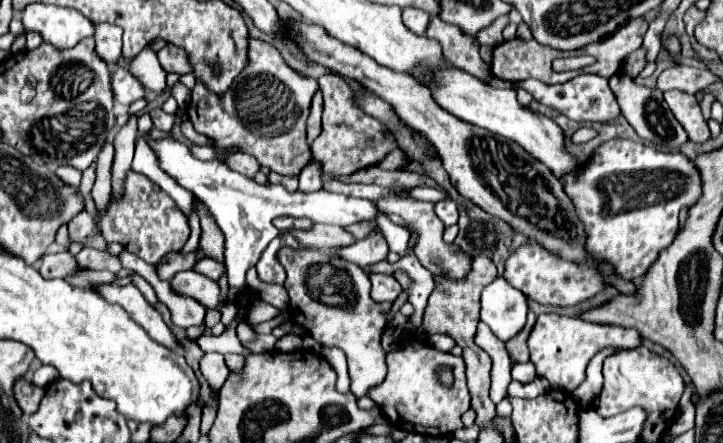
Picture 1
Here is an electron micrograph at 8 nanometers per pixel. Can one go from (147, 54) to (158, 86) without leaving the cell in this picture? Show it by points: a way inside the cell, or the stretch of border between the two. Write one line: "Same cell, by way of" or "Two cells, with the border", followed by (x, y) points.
Same cell, by way of (149, 70)

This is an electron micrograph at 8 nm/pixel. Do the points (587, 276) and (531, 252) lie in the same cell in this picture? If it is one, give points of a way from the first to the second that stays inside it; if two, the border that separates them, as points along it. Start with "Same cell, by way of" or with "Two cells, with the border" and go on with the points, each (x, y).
Same cell, by way of (551, 272)

